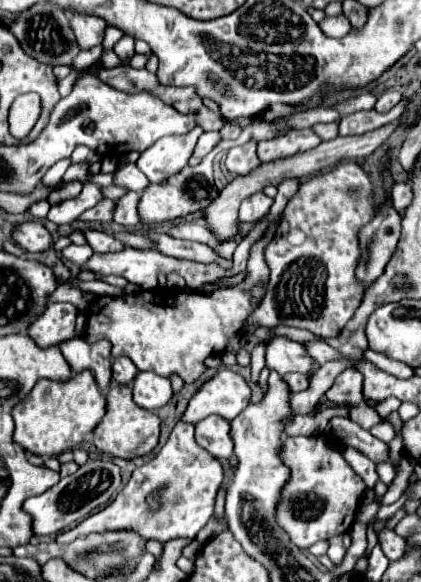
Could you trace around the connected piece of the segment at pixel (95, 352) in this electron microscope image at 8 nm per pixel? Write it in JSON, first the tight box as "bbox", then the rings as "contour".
{"bbox":[60,339,112,391],"contour":[[[70,339],[64,341],[60,349],[74,373],[88,369],[96,377],[96,383],[102,391],[110,387],[112,357],[110,357],[110,343],[106,339],[98,341],[98,345],[90,345],[84,339]]]}

